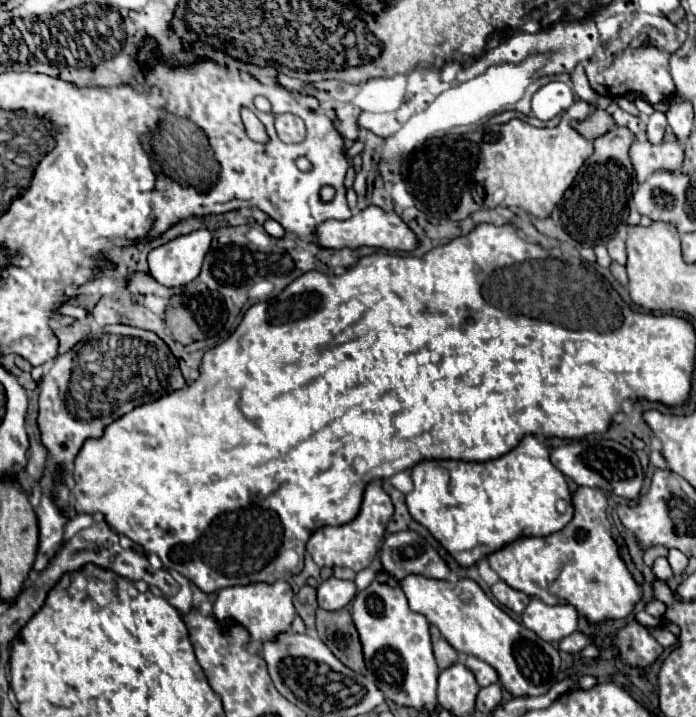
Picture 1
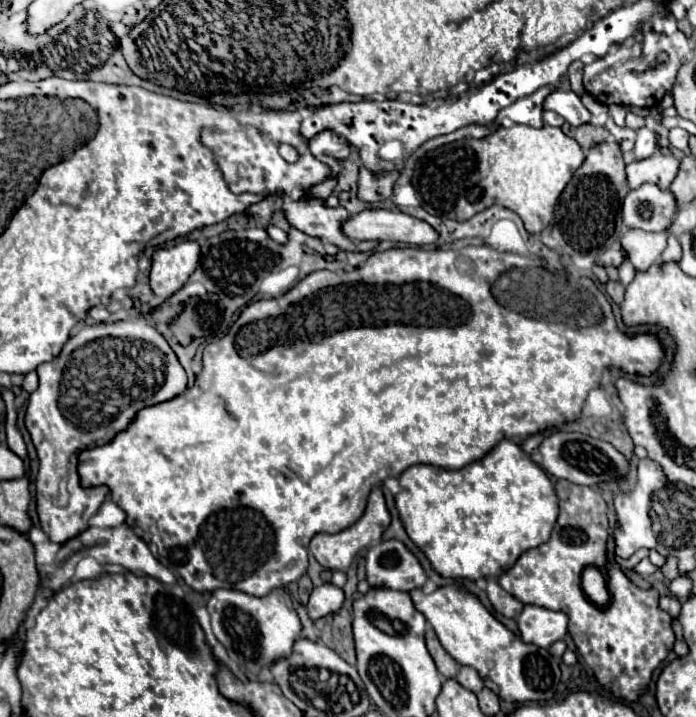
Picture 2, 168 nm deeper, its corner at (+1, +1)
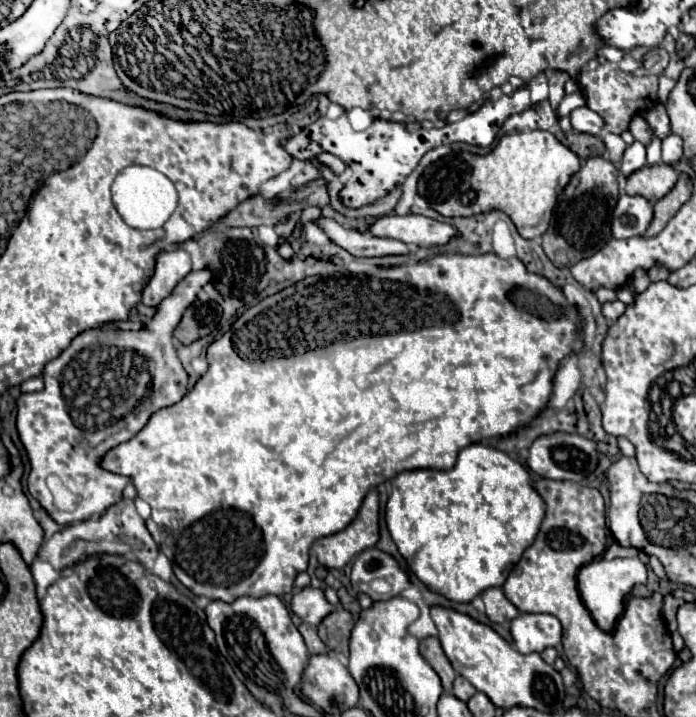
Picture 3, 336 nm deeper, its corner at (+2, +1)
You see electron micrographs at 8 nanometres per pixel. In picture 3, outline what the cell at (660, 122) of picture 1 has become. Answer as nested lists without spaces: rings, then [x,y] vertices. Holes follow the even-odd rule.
[[[634,140],[634,142],[626,148],[626,152],[624,152],[620,172],[622,172],[624,176],[628,176],[628,174],[640,170],[642,166],[646,166],[646,148],[644,148],[642,142]]]

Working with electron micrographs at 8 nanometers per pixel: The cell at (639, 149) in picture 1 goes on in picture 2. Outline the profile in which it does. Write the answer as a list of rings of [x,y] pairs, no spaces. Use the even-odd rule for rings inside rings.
[[[655,152],[651,158],[641,162],[631,162],[627,166],[627,184],[629,188],[639,188],[641,184],[657,184],[661,190],[669,190],[679,170],[679,160],[669,152]]]

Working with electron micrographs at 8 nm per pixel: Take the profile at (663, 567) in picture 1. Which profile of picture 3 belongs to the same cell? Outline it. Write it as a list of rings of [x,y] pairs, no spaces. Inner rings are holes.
[[[614,558],[614,560],[594,560],[580,568],[578,572],[578,592],[592,618],[602,630],[612,630],[616,618],[624,610],[624,598],[630,594],[634,584],[646,584],[646,566],[638,558]]]

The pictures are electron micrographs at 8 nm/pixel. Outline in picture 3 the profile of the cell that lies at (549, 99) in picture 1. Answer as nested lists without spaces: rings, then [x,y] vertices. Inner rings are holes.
[[[588,106],[572,110],[570,112],[570,122],[572,122],[572,128],[576,132],[586,132],[586,134],[598,134],[604,126],[602,118],[596,112],[592,112]]]

